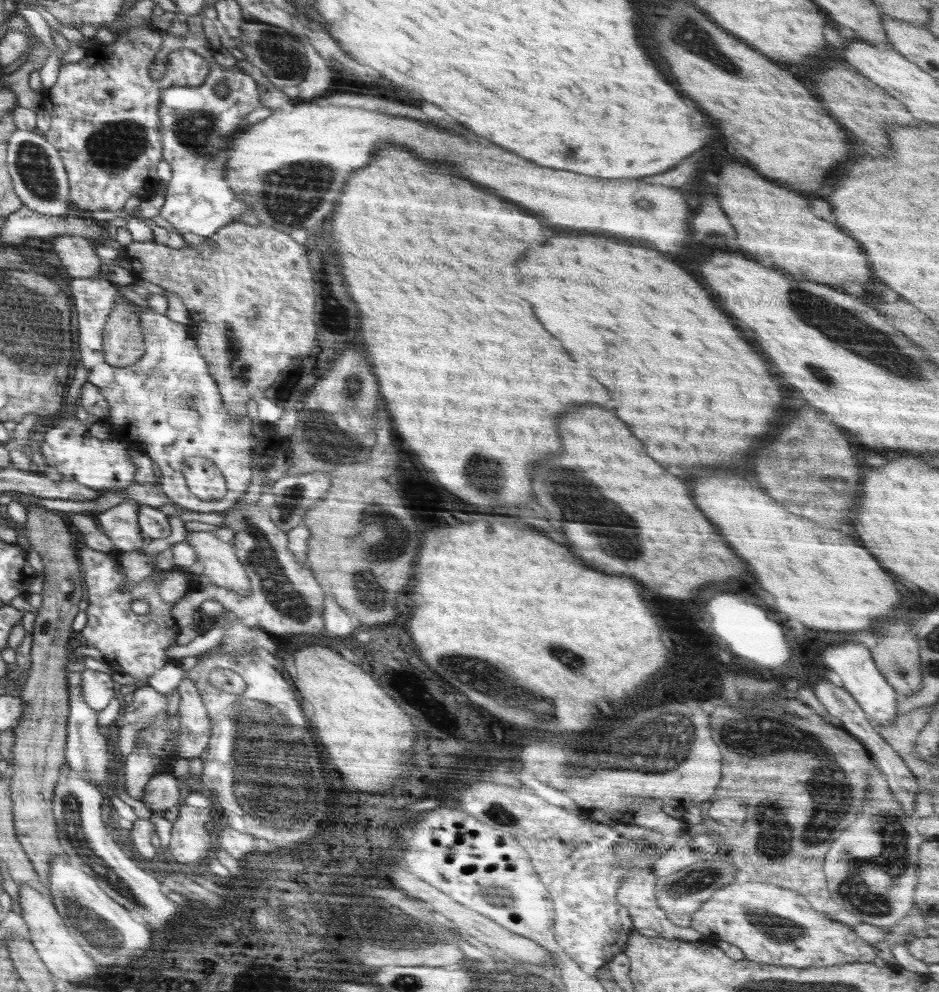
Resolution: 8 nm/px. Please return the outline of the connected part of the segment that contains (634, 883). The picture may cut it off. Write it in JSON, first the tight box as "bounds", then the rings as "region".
{"bounds":[616,866,704,941],"region":[[[652,866],[640,868],[640,870],[632,870],[626,874],[626,878],[620,882],[618,890],[616,890],[616,898],[620,900],[622,906],[628,908],[630,918],[634,920],[634,928],[636,930],[654,930],[656,936],[665,938],[665,940],[680,940],[680,941],[699,941],[704,940],[702,933],[690,927],[680,927],[672,923],[667,917],[664,909],[658,906],[656,897],[654,897],[654,890],[656,890],[655,872],[652,872]]]}

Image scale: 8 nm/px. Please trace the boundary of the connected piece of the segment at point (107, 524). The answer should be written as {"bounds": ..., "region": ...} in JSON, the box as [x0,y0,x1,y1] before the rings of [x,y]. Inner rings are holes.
{"bounds":[98,496,147,553],"region":[[[125,496],[124,501],[108,510],[98,513],[103,533],[112,540],[114,552],[123,551],[144,553],[147,547],[146,537],[139,525],[138,506],[140,503]]]}

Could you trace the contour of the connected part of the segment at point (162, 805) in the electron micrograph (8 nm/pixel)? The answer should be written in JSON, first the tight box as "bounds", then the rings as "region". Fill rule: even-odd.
{"bounds":[142,772,180,818],"region":[[[159,772],[152,775],[148,784],[144,786],[142,802],[148,806],[152,814],[156,813],[164,818],[170,807],[178,804],[180,788],[177,778],[170,772]]]}

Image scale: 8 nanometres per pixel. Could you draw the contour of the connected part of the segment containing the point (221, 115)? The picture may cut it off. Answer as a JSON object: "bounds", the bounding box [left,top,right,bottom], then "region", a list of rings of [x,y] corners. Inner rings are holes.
{"bounds":[159,31,262,237],"region":[[[161,31],[162,52],[189,48],[203,56],[209,64],[206,82],[198,87],[176,86],[160,91],[159,123],[162,138],[162,159],[170,164],[171,179],[166,186],[165,202],[160,216],[176,233],[190,233],[201,237],[212,236],[218,228],[234,222],[240,214],[250,214],[250,203],[236,199],[234,189],[226,181],[226,162],[230,158],[228,140],[232,134],[245,129],[244,117],[262,107],[256,80],[242,69],[222,67],[214,60],[217,51],[207,42],[203,32],[188,31],[183,38]],[[216,86],[226,86],[228,93],[218,95]]]}

